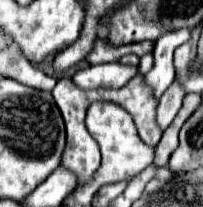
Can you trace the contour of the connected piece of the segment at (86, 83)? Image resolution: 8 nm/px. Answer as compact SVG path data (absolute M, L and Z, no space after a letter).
M119 62L111 64L97 64L97 66L87 66L79 70L73 76L73 82L81 90L93 90L93 88L119 88L125 82L129 82L137 74L137 68L131 66L121 66Z

